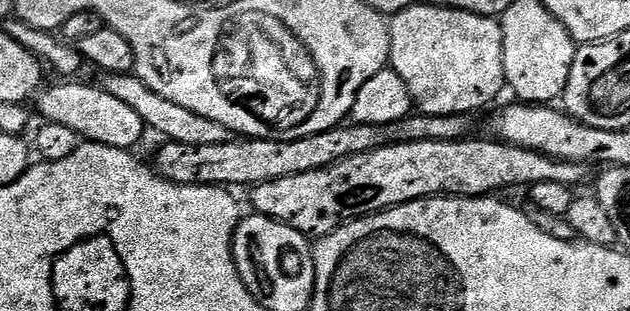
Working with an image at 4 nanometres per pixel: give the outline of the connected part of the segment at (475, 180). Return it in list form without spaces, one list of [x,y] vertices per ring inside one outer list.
[[[463,139],[461,141],[408,141],[401,140],[397,143],[382,145],[378,149],[370,149],[367,153],[358,153],[355,157],[345,157],[343,161],[338,161],[335,165],[329,165],[323,169],[316,171],[304,171],[304,175],[288,175],[284,179],[276,179],[269,181],[263,185],[253,186],[250,201],[254,204],[253,212],[255,214],[271,217],[280,223],[284,223],[288,227],[292,227],[296,231],[300,231],[305,237],[317,239],[327,237],[333,229],[338,229],[345,225],[348,221],[355,221],[357,217],[369,217],[372,213],[380,213],[384,209],[390,209],[394,205],[403,205],[404,203],[412,203],[420,199],[428,199],[429,197],[485,197],[487,195],[497,194],[497,189],[514,189],[517,185],[562,185],[558,187],[570,187],[566,185],[578,185],[585,179],[588,173],[587,166],[577,165],[575,161],[558,161],[554,157],[549,157],[543,153],[537,153],[531,149],[524,147],[516,147],[509,145],[507,141],[497,139],[489,139],[490,141],[474,141],[475,139]]]

